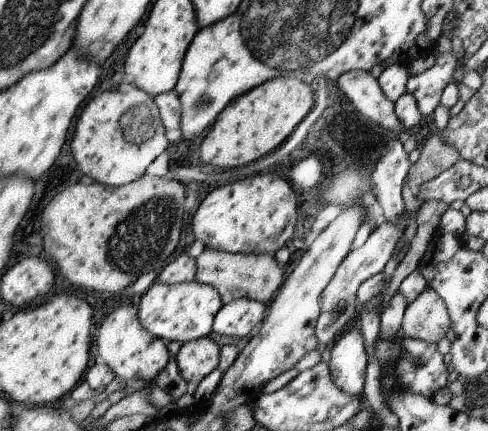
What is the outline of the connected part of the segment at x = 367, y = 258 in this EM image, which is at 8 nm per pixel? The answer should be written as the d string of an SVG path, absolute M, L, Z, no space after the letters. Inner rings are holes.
M409 213L401 215L397 223L384 222L377 226L369 235L368 239L361 247L351 250L341 265L335 271L329 285L321 293L319 303L321 304L321 313L315 324L315 333L318 342L322 347L330 347L338 336L342 333L343 327L355 316L355 307L358 305L356 293L358 287L366 279L383 272L387 261L393 256L393 251L397 247L397 239L401 239L409 221Z

